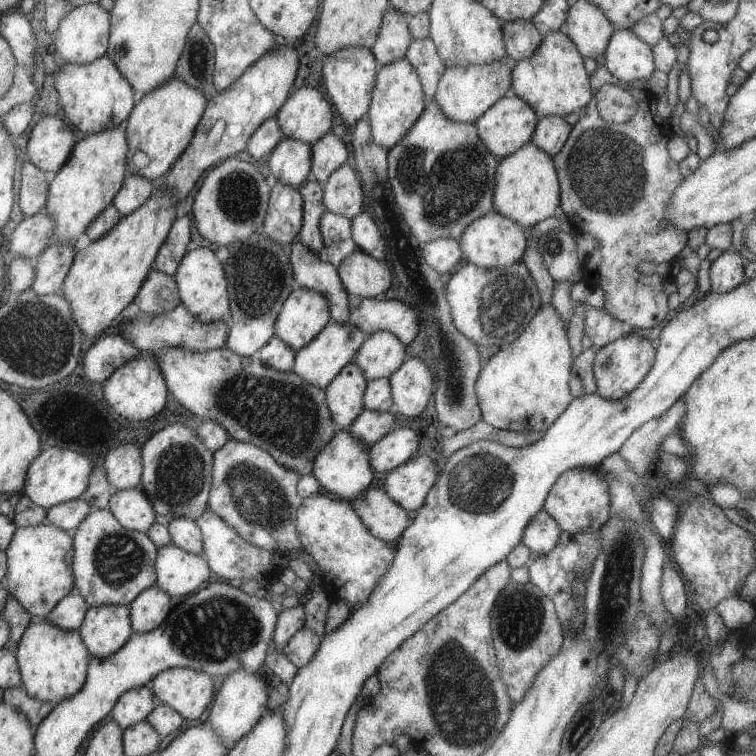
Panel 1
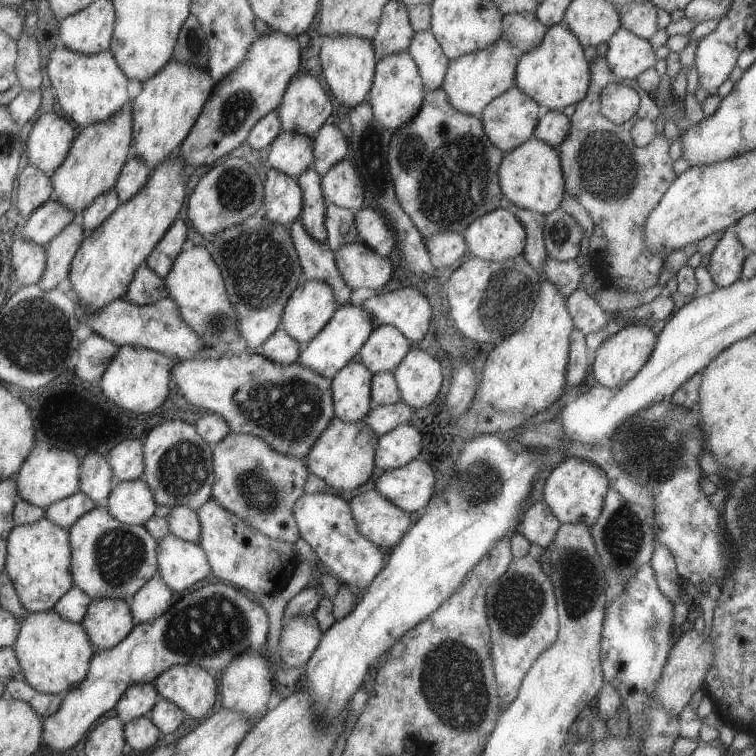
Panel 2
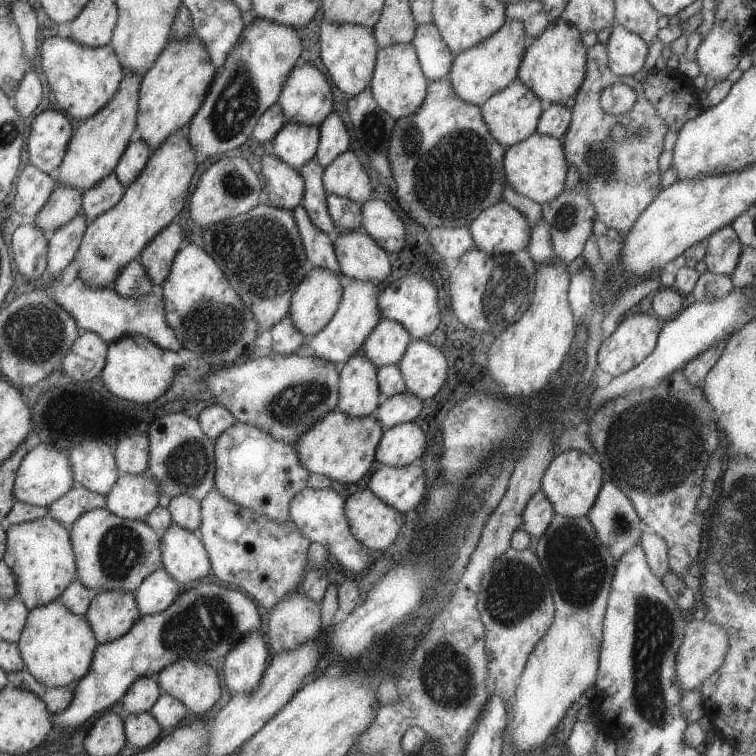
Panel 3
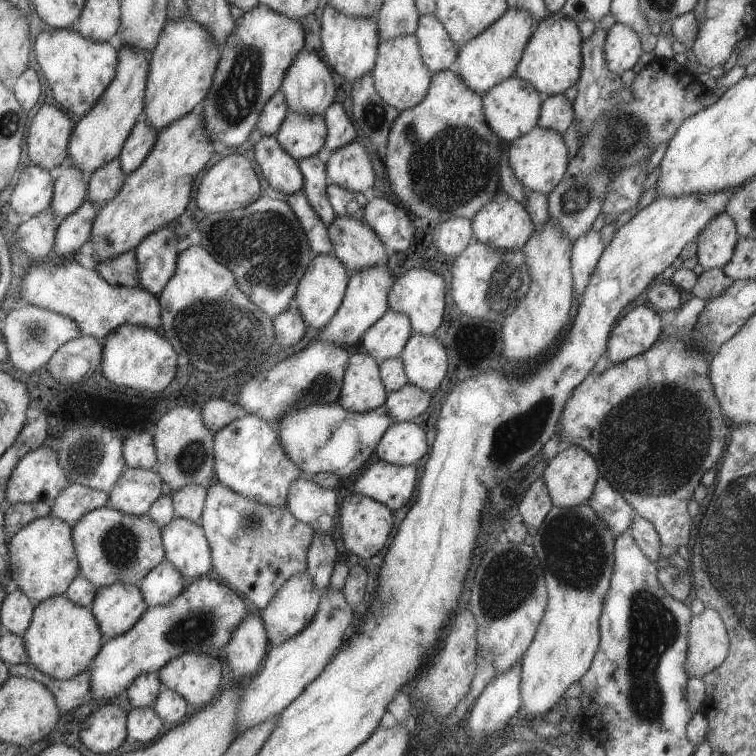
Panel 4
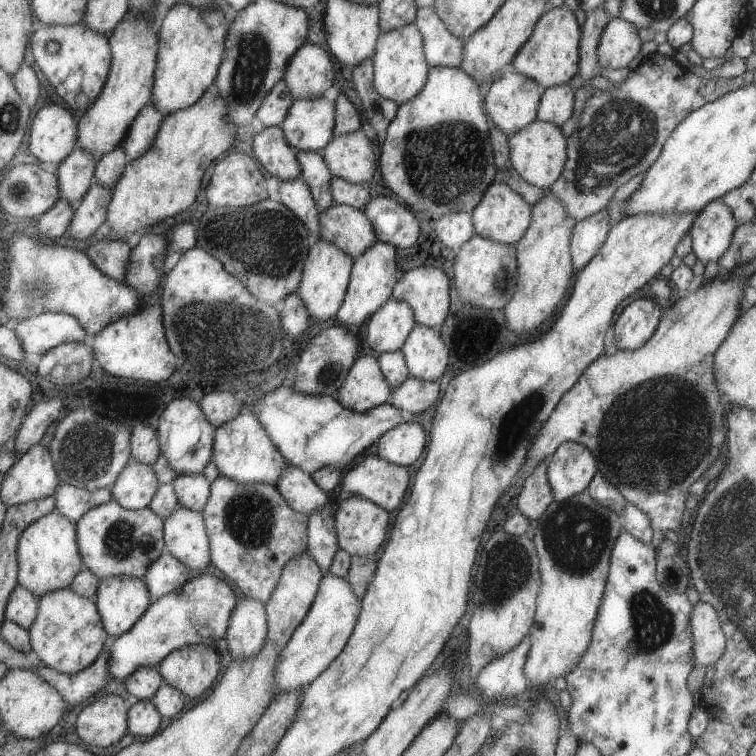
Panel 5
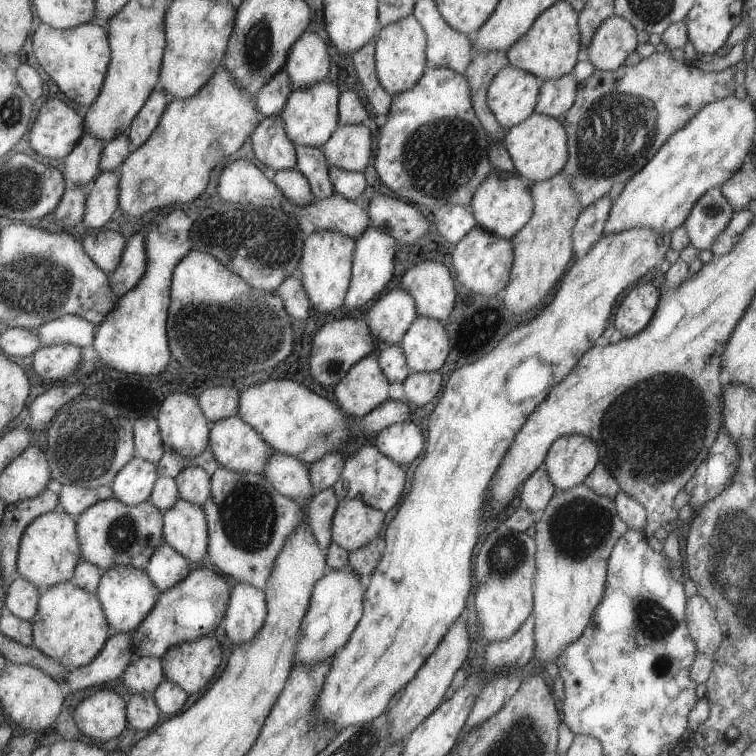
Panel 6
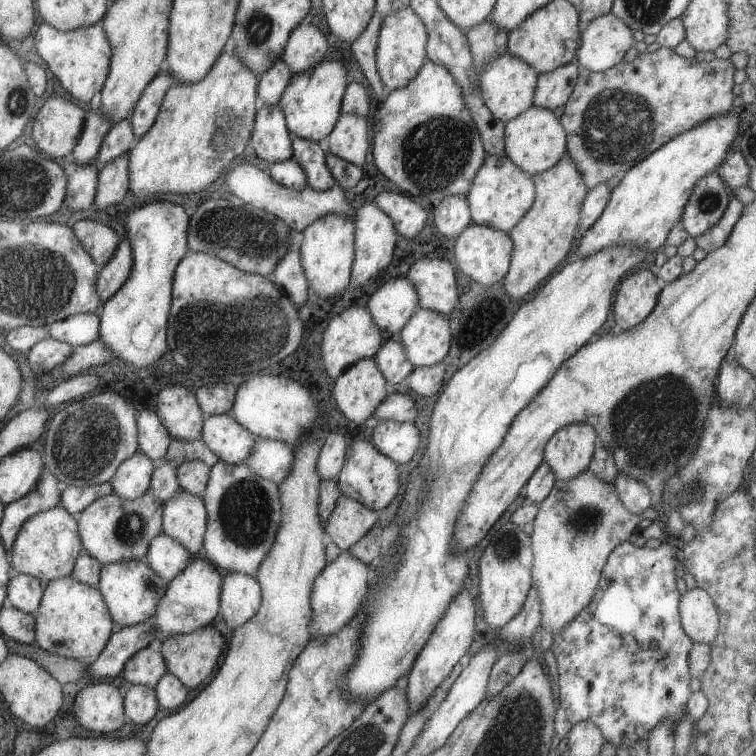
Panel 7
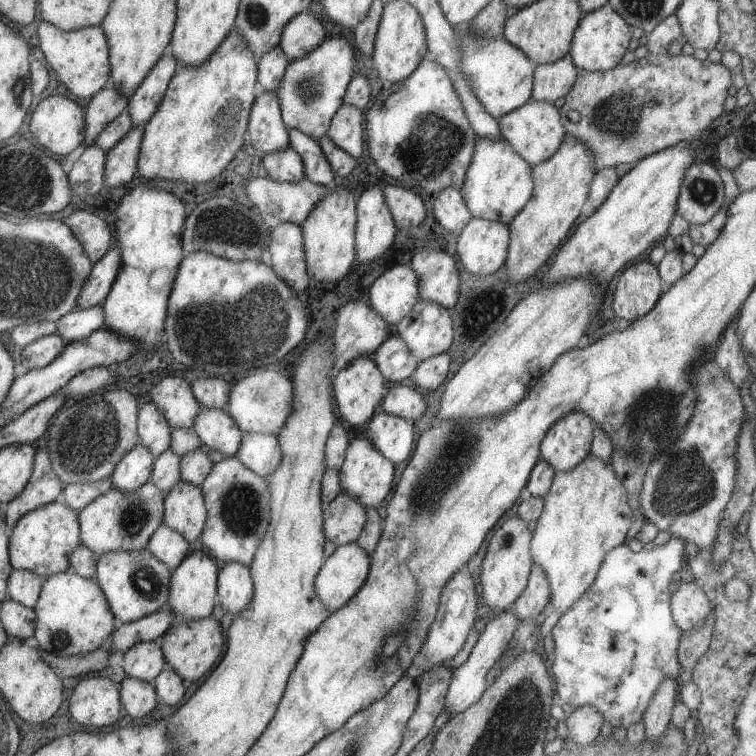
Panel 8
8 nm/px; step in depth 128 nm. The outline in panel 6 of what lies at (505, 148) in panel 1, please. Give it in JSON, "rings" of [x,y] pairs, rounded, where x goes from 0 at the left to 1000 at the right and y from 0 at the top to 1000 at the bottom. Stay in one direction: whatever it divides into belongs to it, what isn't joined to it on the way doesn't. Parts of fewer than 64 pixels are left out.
{"rings":[[[676,83],[652,99],[643,119],[643,136],[665,172],[687,164],[706,148],[718,107]]]}

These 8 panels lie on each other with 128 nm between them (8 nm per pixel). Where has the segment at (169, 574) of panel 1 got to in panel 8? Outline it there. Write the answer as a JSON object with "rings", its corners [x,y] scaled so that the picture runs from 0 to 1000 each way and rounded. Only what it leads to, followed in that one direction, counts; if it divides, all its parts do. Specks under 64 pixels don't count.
{"rings":[[[238,632],[217,655],[216,672],[216,693],[242,709],[242,713],[249,718],[258,716],[266,708],[274,683],[265,644]]]}

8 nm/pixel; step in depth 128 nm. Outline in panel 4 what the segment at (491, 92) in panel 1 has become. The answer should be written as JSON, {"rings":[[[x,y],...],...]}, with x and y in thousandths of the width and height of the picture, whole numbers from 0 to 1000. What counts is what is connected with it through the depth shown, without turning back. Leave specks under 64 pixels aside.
{"rings":[[[672,9],[659,26],[604,65],[604,94],[602,98],[612,106],[616,116],[638,128],[655,111],[680,99],[692,66],[712,29],[700,16],[694,16],[689,11]]]}

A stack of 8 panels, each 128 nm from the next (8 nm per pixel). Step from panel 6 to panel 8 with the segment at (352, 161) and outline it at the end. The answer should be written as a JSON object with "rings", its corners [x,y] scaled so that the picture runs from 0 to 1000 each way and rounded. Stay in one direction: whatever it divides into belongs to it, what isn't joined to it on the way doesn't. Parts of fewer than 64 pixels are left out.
{"rings":[[[454,136],[438,156],[431,180],[451,200],[467,210],[478,206],[480,198],[480,148],[470,140]]]}

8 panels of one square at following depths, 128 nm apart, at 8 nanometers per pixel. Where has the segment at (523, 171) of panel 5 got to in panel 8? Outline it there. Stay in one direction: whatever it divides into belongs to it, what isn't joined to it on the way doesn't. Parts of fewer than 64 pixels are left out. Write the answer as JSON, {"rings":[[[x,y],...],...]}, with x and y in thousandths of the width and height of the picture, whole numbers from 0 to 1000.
{"rings":[[[701,132],[689,138],[688,143],[657,157],[661,181],[679,196],[683,205],[689,206],[704,222],[712,216],[725,212],[742,192],[749,180],[742,165],[741,149],[733,138],[725,134]]]}

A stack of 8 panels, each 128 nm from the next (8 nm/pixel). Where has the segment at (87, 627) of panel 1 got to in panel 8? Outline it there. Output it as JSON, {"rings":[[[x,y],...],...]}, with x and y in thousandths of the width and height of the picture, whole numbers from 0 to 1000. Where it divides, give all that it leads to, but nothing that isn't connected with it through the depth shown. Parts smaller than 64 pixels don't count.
{"rings":[[[194,726],[146,729],[131,734],[126,770],[136,783],[142,800],[160,824],[173,824],[220,802],[225,786],[225,755]]]}

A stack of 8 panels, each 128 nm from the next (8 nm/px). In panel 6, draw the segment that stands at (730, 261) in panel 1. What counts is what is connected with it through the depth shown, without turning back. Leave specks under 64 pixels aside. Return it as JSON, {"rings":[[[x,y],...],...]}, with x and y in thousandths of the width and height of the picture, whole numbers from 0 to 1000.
{"rings":[[[948,247],[933,251],[917,269],[903,302],[913,321],[923,331],[935,331],[943,316],[960,300],[971,278]]]}

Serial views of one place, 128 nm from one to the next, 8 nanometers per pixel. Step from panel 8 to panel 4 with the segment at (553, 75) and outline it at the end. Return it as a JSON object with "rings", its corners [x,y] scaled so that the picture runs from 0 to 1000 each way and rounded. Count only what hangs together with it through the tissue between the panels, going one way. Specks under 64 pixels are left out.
{"rings":[[[731,124],[718,132],[713,143],[710,167],[731,172],[741,179],[747,176],[759,159],[757,136],[745,124]]]}

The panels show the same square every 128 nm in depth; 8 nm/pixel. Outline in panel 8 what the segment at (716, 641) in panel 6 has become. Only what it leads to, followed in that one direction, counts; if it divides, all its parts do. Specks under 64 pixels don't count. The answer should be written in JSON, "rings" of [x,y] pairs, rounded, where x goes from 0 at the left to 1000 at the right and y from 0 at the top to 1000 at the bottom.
{"rings":[[[899,770],[888,788],[888,815],[903,836],[926,829],[942,799],[933,784],[917,770]]]}

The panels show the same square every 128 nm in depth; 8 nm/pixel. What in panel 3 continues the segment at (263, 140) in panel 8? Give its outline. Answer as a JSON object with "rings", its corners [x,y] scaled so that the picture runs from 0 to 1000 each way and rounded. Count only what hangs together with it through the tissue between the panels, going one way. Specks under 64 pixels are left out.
{"rings":[[[357,200],[344,208],[344,228],[349,235],[348,263],[352,267],[384,279],[397,270],[402,238],[393,225]]]}

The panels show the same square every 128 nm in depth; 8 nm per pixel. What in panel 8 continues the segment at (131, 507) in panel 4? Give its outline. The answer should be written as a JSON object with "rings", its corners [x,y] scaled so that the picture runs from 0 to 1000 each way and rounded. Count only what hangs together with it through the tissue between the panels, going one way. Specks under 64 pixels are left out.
{"rings":[[[187,586],[180,587],[155,610],[143,630],[148,643],[160,651],[171,651],[197,638],[202,610],[197,594]]]}

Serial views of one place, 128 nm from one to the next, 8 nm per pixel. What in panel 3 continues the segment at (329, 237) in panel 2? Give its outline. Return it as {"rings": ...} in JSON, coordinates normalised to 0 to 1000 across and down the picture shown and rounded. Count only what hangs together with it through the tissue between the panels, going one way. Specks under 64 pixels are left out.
{"rings":[[[440,255],[431,258],[431,274],[446,308],[478,302],[478,271],[479,269],[442,258]]]}

